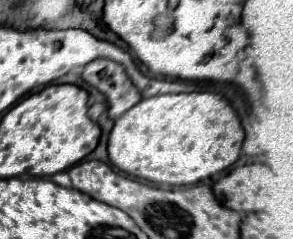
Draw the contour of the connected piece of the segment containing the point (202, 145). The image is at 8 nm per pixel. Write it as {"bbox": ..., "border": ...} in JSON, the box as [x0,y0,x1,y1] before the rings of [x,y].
{"bbox":[108,93,244,185],"border":[[[168,93],[142,99],[114,121],[108,159],[120,171],[156,185],[194,185],[234,165],[244,129],[232,105],[220,93]]]}

